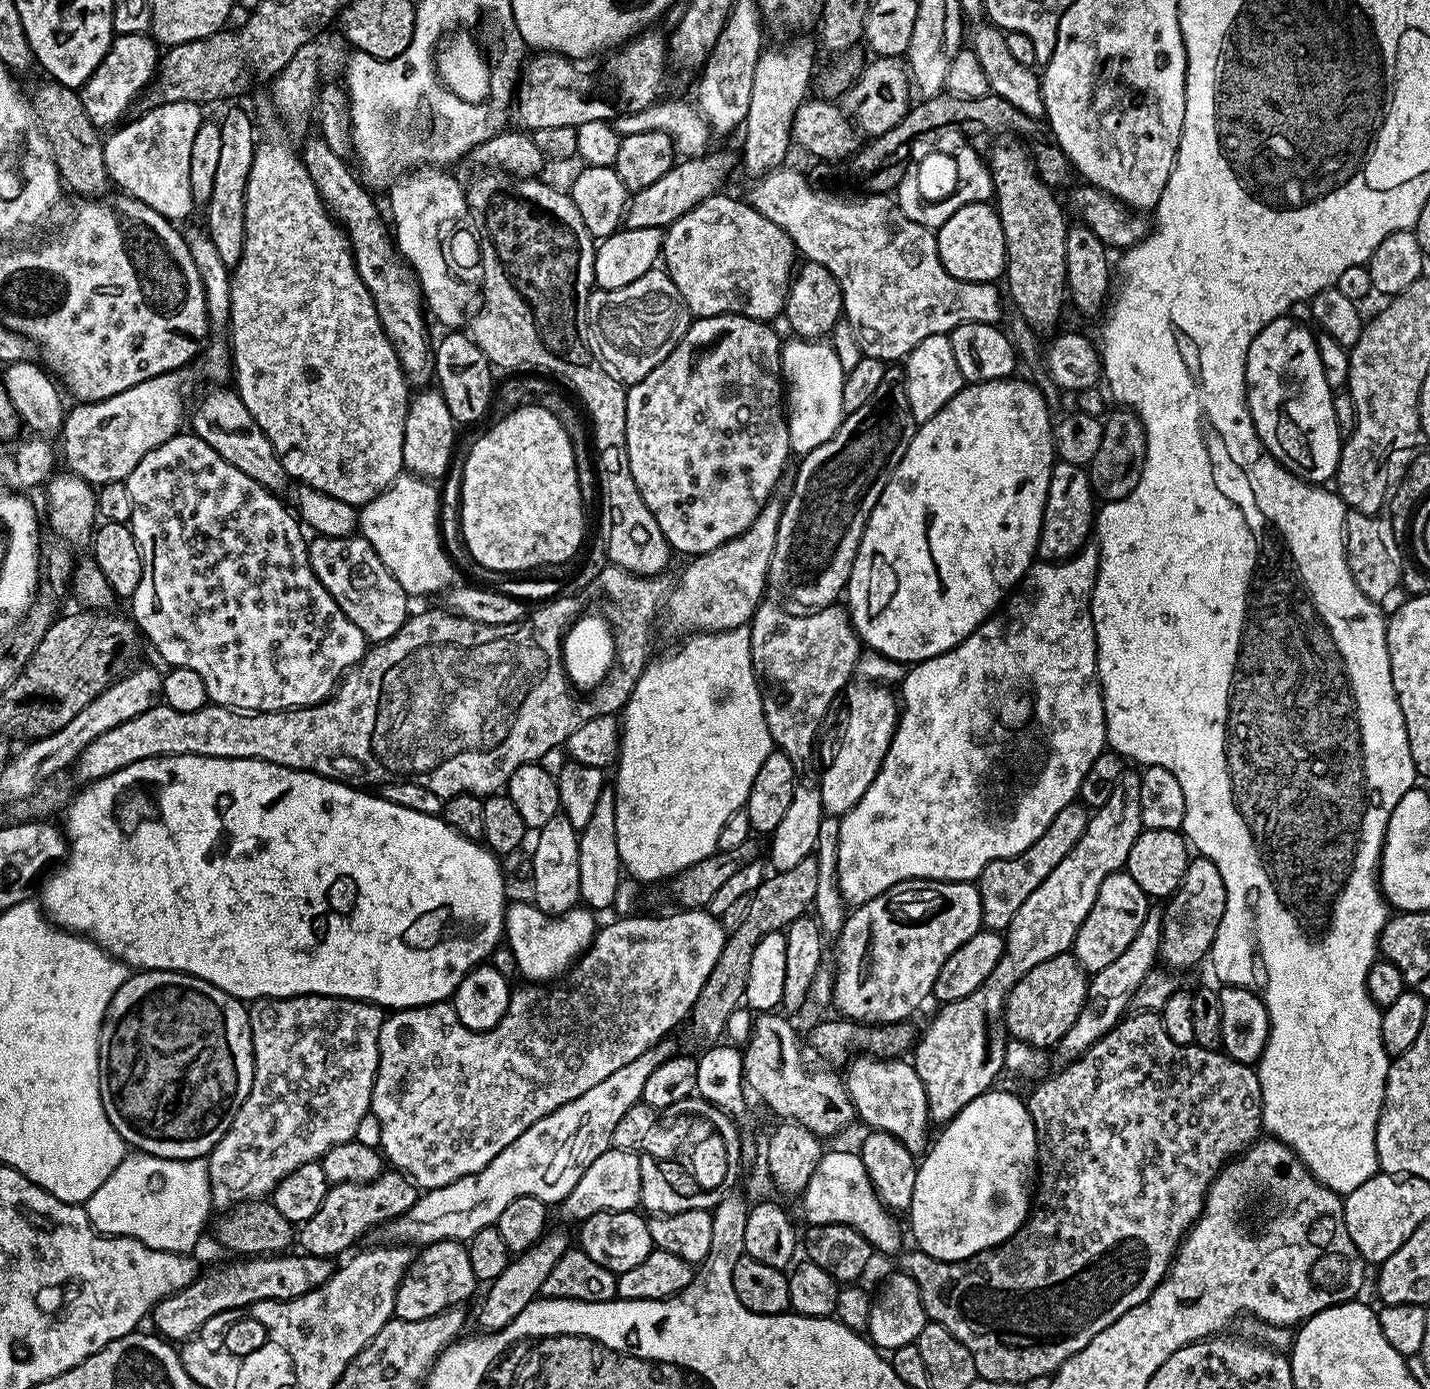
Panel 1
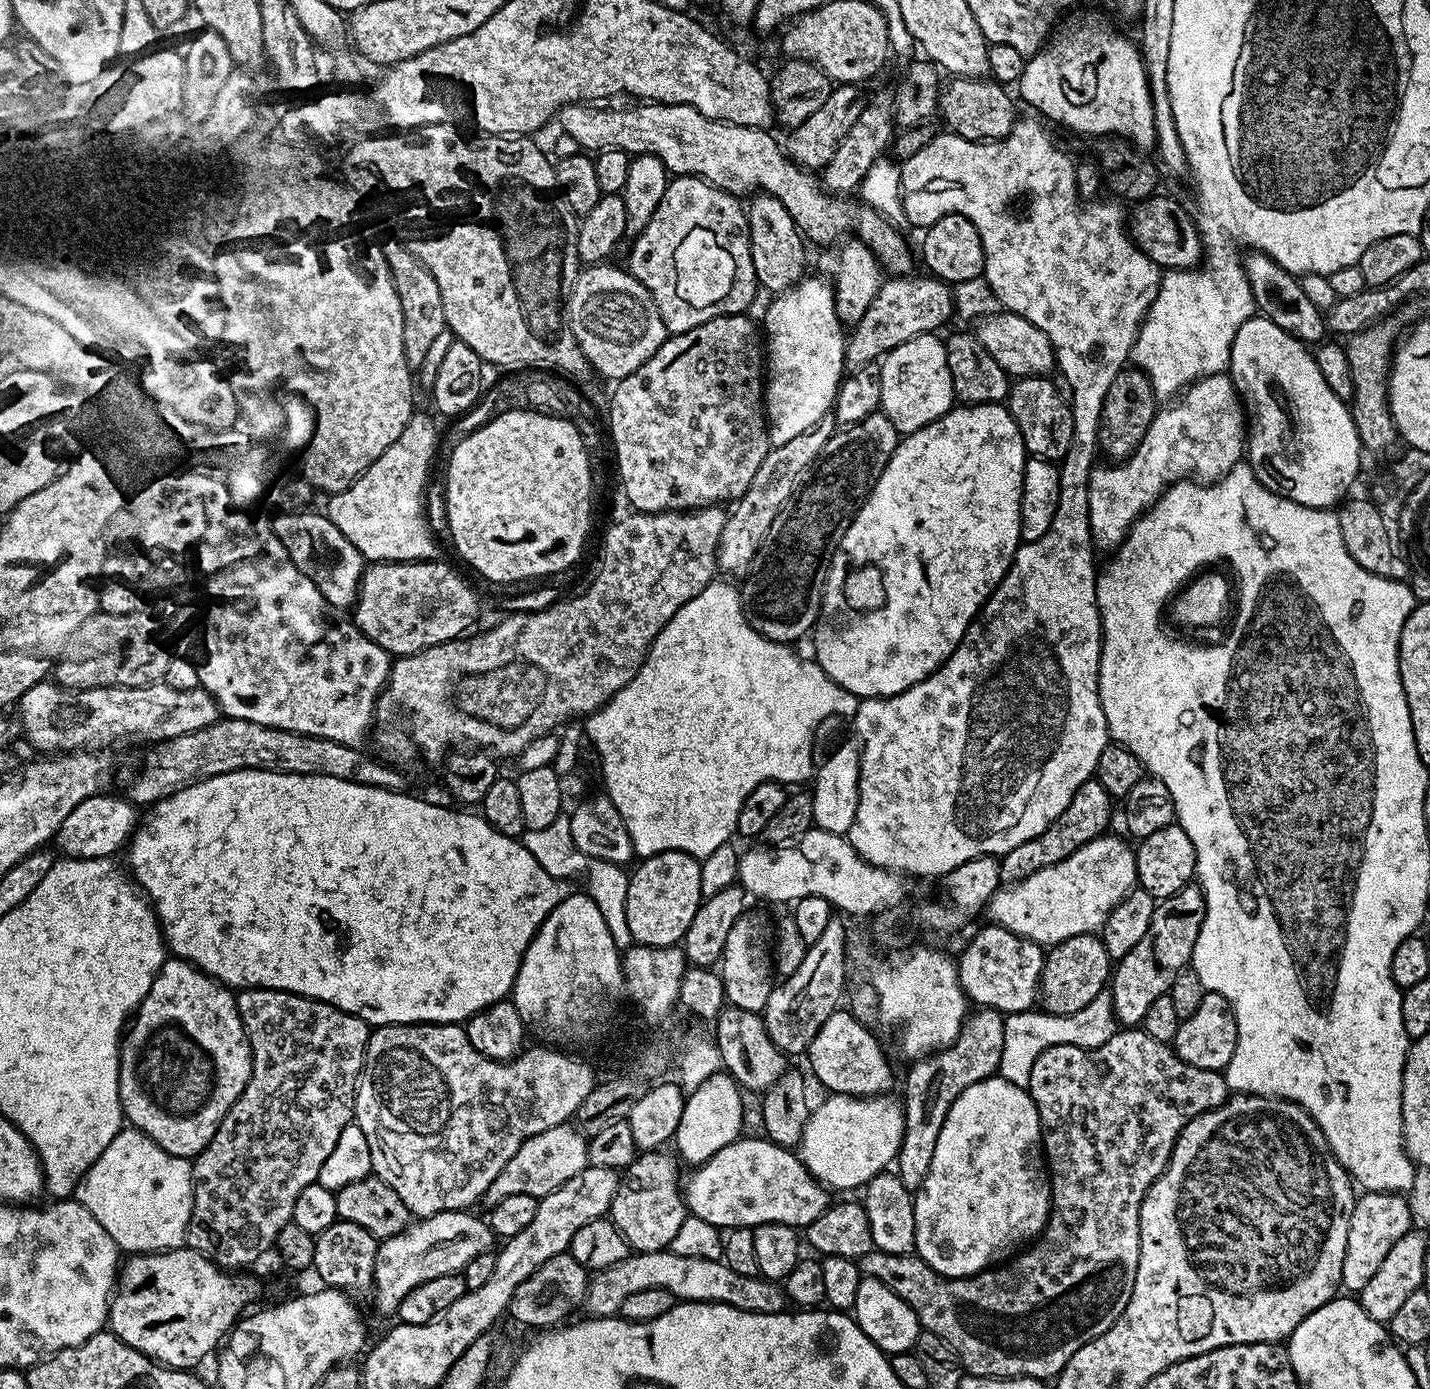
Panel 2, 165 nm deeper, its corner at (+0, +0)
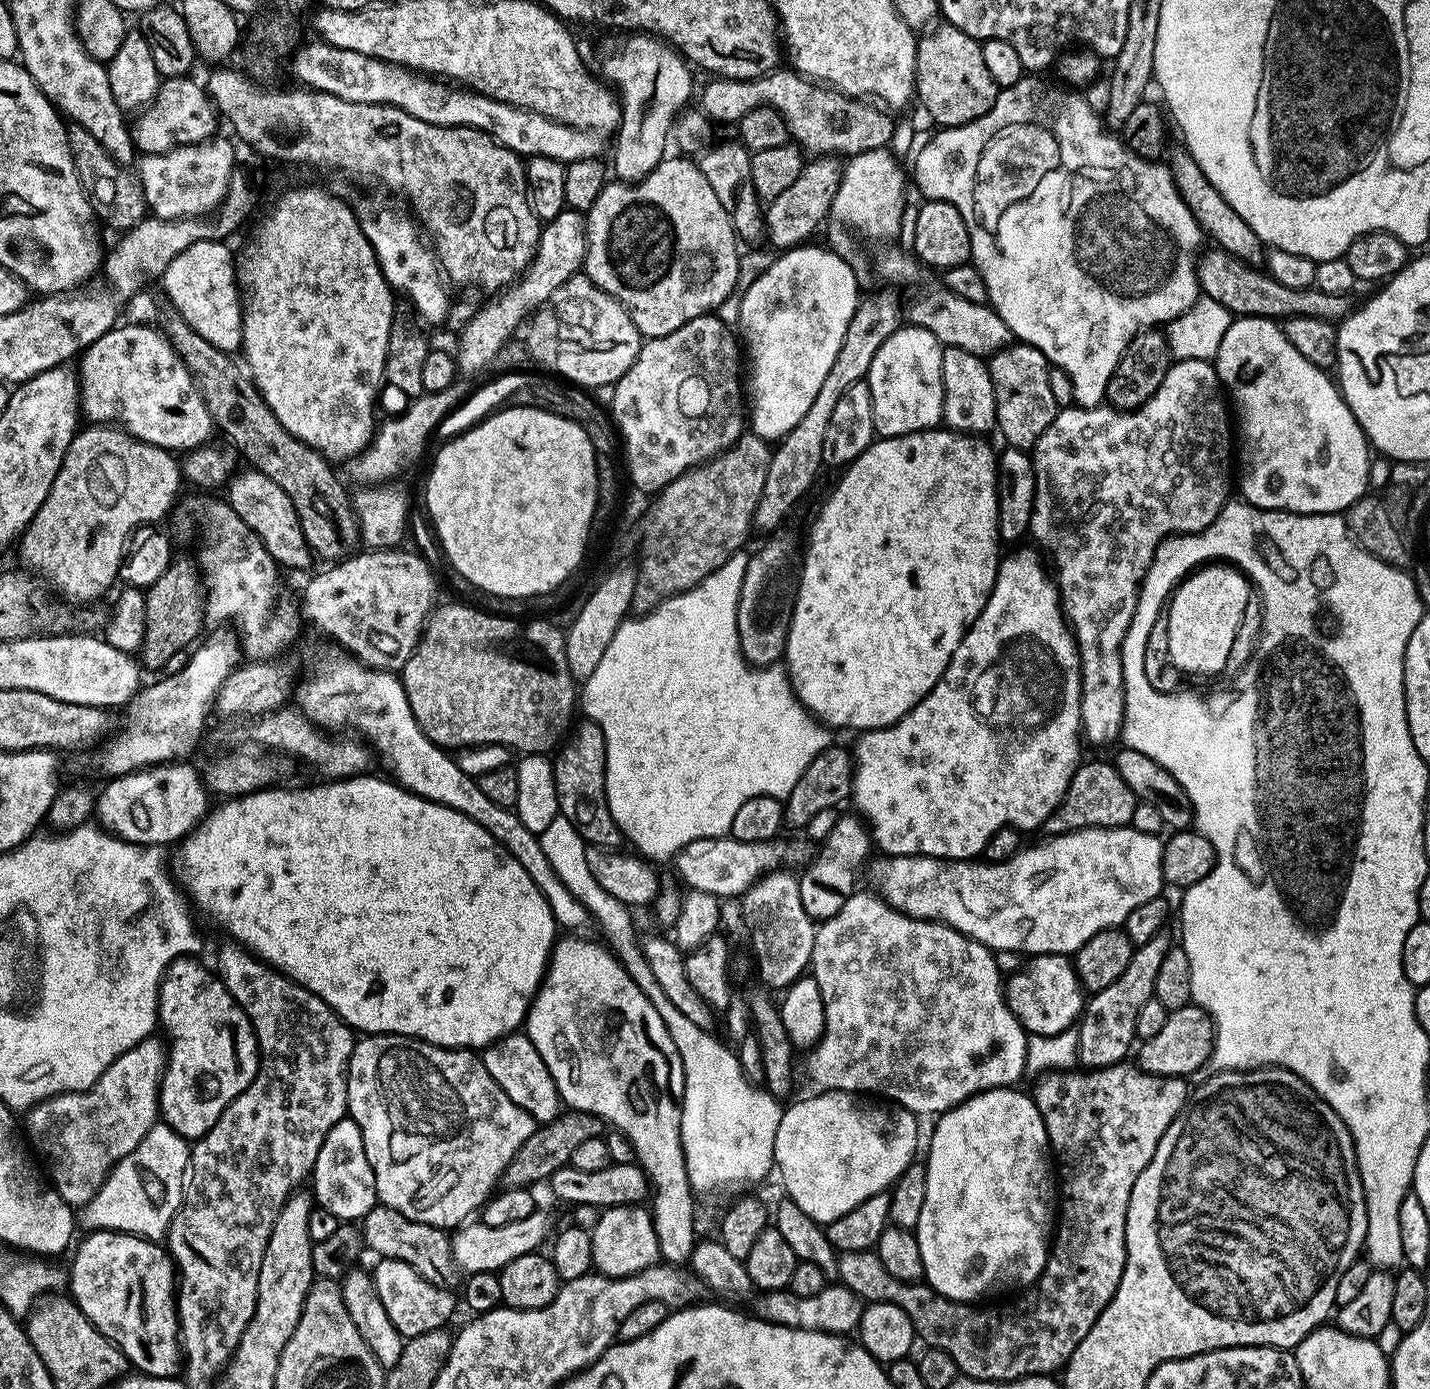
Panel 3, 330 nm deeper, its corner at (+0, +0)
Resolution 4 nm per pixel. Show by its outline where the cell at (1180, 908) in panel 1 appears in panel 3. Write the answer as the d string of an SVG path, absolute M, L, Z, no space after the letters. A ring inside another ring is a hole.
M1161 934L1150 938L1150 942L1139 945L1130 958L1130 966L1122 970L1118 982L1110 982L1106 990L1091 993L1086 1007L1078 1021L1077 1057L1085 1069L1105 1068L1111 1064L1121 1063L1124 1056L1137 1043L1136 1023L1138 1010L1146 1001L1153 999L1154 978L1166 958L1170 941L1167 935ZM1084 1063L1084 1064L1083 1064Z

